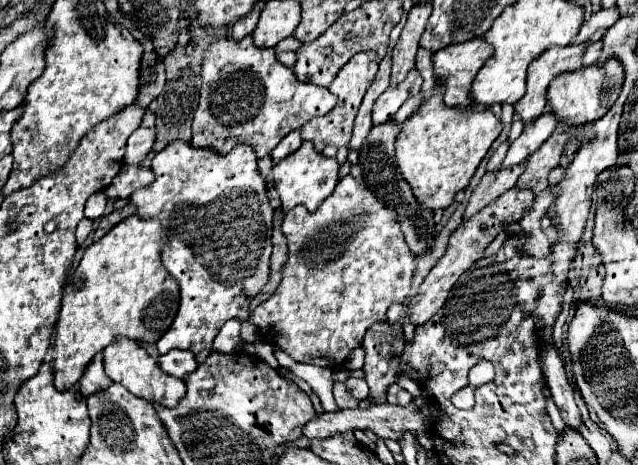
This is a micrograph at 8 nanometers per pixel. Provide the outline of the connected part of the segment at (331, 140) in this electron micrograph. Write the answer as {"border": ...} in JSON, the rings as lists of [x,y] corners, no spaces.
{"border":[[[369,50],[369,52],[359,52],[357,56],[353,56],[337,74],[337,78],[329,84],[329,90],[333,94],[339,96],[339,102],[337,106],[325,114],[325,116],[319,116],[319,118],[313,118],[309,120],[309,124],[305,124],[301,128],[301,136],[303,140],[311,140],[315,144],[315,150],[321,152],[325,146],[347,146],[349,140],[351,140],[351,130],[353,130],[353,120],[357,116],[357,110],[361,106],[361,100],[369,88],[369,84],[373,82],[373,76],[377,74],[377,52]]]}

